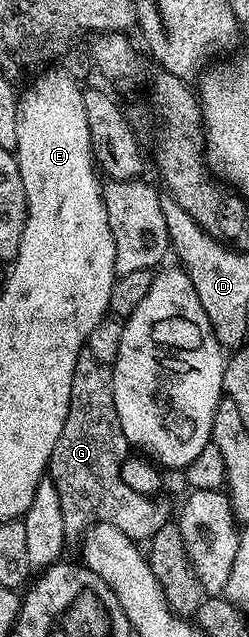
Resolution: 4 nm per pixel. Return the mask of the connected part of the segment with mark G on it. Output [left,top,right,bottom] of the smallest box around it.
[48,352,167,540]

